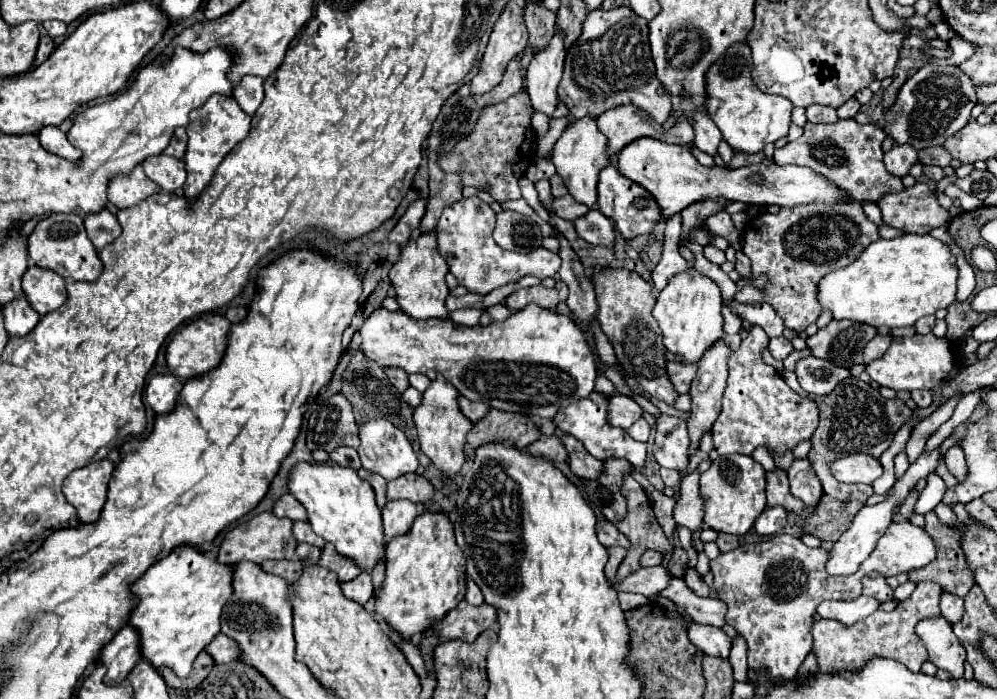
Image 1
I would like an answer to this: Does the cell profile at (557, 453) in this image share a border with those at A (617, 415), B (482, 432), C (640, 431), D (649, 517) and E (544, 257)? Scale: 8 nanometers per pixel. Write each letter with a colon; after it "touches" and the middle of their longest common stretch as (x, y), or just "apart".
A: apart
B: touches (533, 442)
C: apart
D: apart
E: apart

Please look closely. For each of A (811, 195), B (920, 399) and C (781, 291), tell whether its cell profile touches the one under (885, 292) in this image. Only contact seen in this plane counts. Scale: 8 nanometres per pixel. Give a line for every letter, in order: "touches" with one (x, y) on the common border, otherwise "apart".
A: apart
B: apart
C: touches (840, 268)

